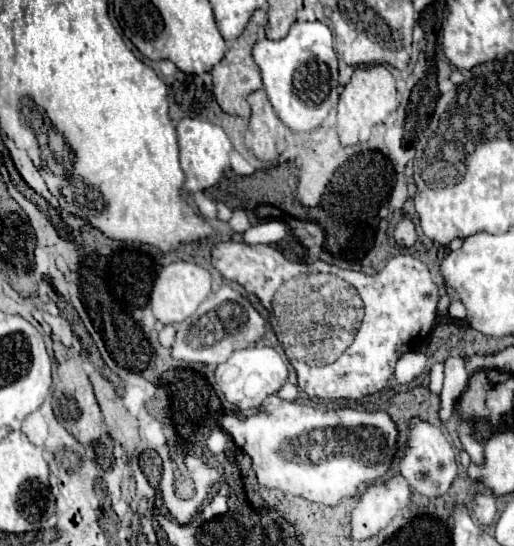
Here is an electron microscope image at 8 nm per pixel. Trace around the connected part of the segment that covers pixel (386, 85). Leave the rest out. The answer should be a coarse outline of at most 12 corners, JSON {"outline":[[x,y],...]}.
{"outline":[[382,64],[356,68],[338,102],[344,146],[398,108],[396,78]]}

